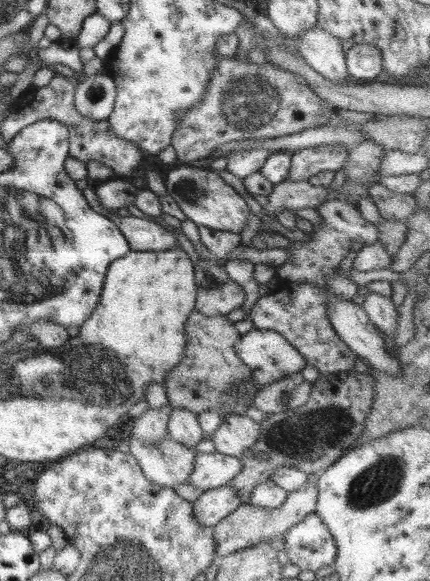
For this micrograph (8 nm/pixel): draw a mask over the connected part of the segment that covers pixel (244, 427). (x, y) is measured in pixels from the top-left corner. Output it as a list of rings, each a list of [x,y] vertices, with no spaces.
[[[237,413],[225,414],[221,418],[219,429],[210,435],[209,439],[218,453],[240,459],[259,439],[260,423],[247,415]]]

